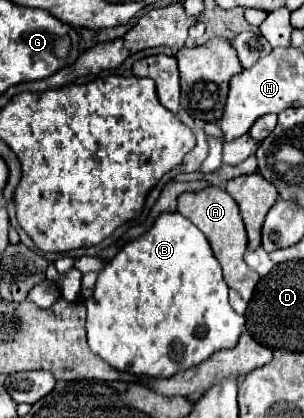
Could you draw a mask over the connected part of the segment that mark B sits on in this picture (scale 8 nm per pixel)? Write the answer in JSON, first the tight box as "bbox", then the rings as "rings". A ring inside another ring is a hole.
{"bbox":[86,213,244,379],"rings":[[[162,213],[146,235],[122,247],[100,271],[94,295],[86,301],[86,307],[90,349],[116,371],[148,379],[172,377],[206,361],[220,349],[230,349],[244,327],[244,317],[228,303],[228,285],[222,279],[222,269],[212,255],[210,243],[180,213]]]}

